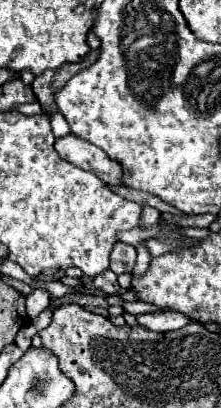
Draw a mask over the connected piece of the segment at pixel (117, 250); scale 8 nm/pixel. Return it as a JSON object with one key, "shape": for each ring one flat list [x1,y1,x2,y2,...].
{"shape":[[116,243,116,247,110,253,110,269,120,275,120,273,130,273,134,269,136,261,136,249,126,243]]}

